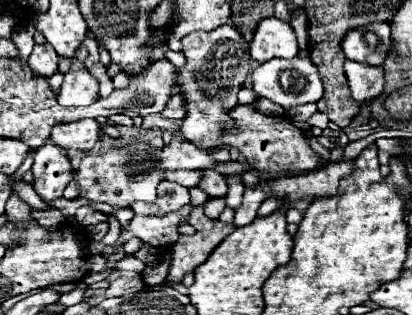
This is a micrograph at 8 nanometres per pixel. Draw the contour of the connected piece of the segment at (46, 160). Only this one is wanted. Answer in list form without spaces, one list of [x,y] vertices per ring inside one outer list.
[[[47,141],[35,151],[35,161],[31,167],[33,189],[43,201],[53,201],[63,195],[63,189],[73,179],[73,169],[69,165],[65,149]]]

